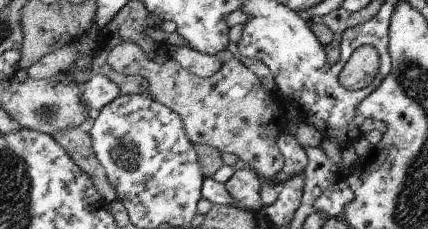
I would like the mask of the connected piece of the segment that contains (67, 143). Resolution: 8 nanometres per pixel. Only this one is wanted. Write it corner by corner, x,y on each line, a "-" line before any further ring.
69,127
69,129
63,129
63,131
55,131
52,138
69,153
69,157
77,163
82,171
85,171
91,177
106,205
117,200
117,191
109,183
109,179
107,179
105,173
105,167
95,157
88,129
71,129

